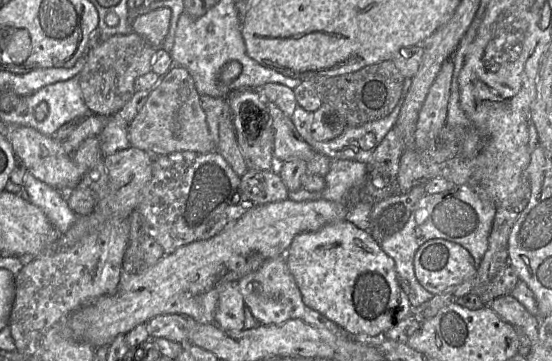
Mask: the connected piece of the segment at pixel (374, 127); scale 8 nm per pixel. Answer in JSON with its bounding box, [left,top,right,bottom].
[310,78,412,164]

